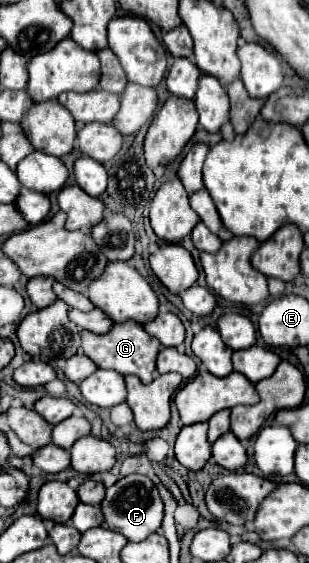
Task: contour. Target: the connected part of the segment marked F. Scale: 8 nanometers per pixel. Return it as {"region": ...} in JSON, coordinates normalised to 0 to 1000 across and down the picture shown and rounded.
{"region":[[[414,844],[382,851],[362,865],[343,869],[343,883],[324,901],[343,936],[395,947],[414,961],[466,961],[479,950],[518,940],[531,918],[531,893],[511,879],[511,869],[472,844]]]}

